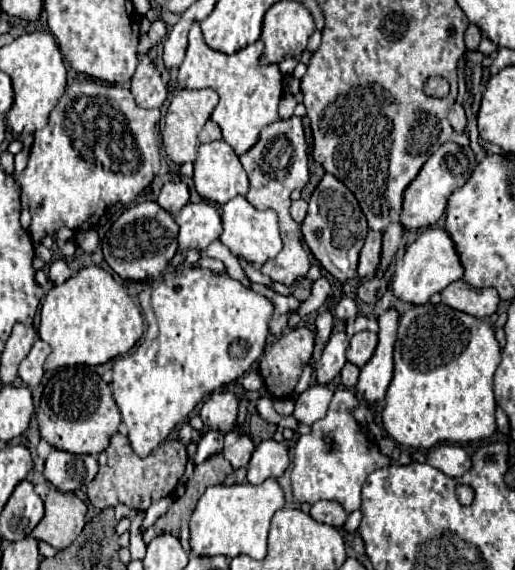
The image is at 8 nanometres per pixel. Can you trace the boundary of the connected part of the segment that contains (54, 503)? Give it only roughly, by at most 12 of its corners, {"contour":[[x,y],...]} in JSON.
{"contour":[[51,489],[33,537],[69,547],[85,527],[87,505]]}

